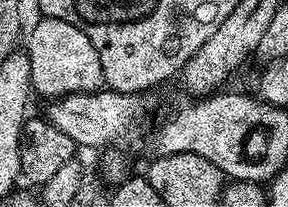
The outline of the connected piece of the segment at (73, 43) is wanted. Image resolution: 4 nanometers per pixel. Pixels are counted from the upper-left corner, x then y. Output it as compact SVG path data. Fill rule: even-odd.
M37 19L29 33L29 42L23 45L23 49L29 55L31 89L36 96L38 93L44 99L56 99L72 93L95 93L105 85L99 51L91 47L91 39L87 39L79 27L63 23L63 19Z

